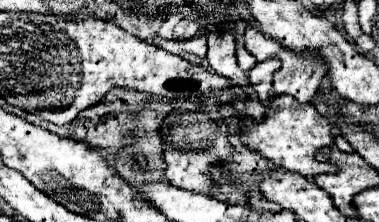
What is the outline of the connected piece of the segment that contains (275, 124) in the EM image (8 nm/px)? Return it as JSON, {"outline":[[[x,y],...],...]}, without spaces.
{"outline":[[[274,96],[270,104],[266,106],[266,114],[262,122],[254,122],[250,116],[240,116],[240,114],[236,114],[236,118],[240,120],[240,128],[238,128],[240,142],[252,152],[270,160],[274,166],[300,172],[302,176],[308,176],[308,178],[336,172],[334,164],[314,160],[314,154],[318,148],[334,144],[334,134],[328,120],[320,116],[312,104],[300,104],[292,96]]]}

